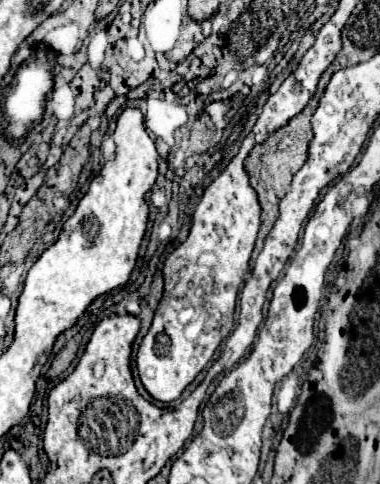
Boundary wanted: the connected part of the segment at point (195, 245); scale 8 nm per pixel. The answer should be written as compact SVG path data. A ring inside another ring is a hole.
M244 140L240 152L226 170L204 190L194 210L188 238L164 264L164 298L156 308L152 328L138 350L140 380L148 394L160 402L180 398L234 326L238 288L248 272L248 262L260 230L262 208L254 188L246 190L248 172L244 168L244 160L254 146L256 144L250 144L250 140ZM188 306L194 306L196 312L190 322L184 324L180 312Z

